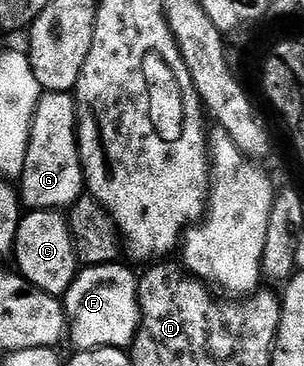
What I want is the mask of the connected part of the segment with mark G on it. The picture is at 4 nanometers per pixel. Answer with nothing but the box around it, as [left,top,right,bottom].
[18,92,86,211]

